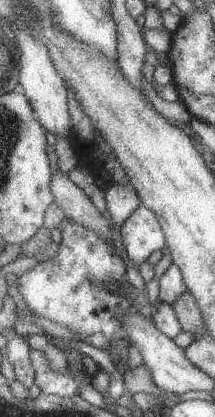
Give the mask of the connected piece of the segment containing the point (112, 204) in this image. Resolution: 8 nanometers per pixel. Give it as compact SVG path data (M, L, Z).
M112 183L104 189L104 193L107 214L120 227L143 204L142 199L131 184Z

